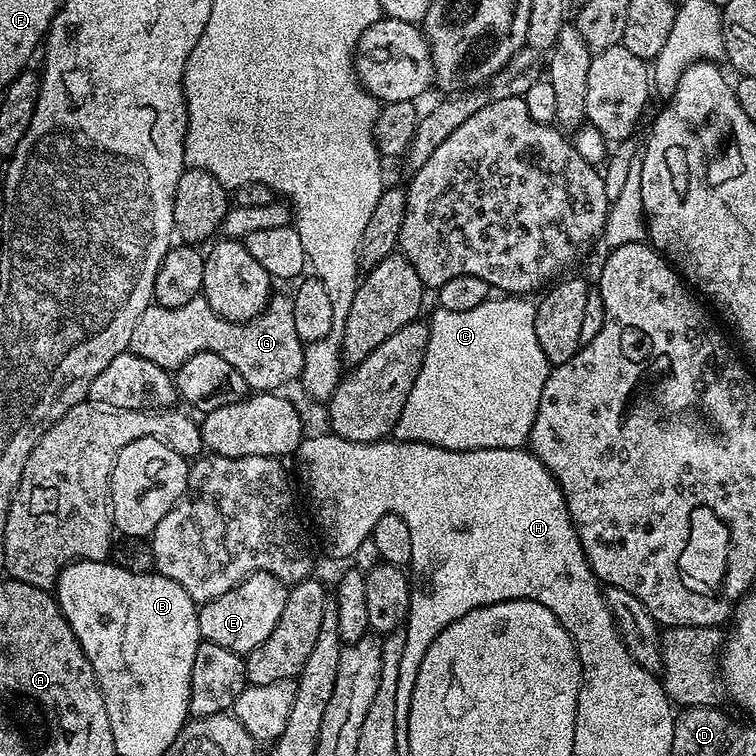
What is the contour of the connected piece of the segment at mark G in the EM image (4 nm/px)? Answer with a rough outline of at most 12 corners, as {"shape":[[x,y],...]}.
{"shape":[[203,294],[153,303],[128,351],[175,370],[226,358],[253,393],[299,381],[305,343],[291,295],[253,320]]}

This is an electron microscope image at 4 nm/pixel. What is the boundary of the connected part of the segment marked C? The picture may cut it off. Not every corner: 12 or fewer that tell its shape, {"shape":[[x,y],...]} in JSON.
{"shape":[[528,298],[435,309],[395,439],[524,448],[550,365]]}

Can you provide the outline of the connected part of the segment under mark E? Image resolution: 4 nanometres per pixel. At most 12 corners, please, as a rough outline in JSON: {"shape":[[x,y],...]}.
{"shape":[[255,572],[199,605],[201,640],[252,652],[278,626],[289,585]]}

